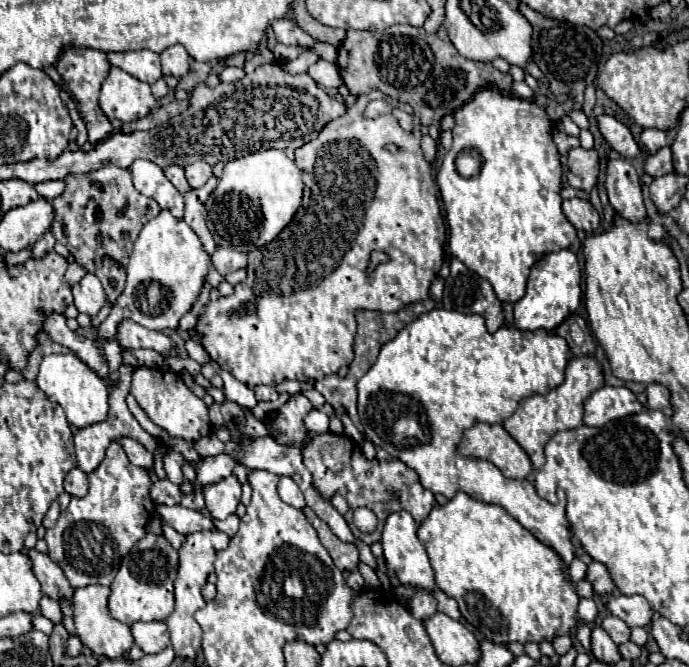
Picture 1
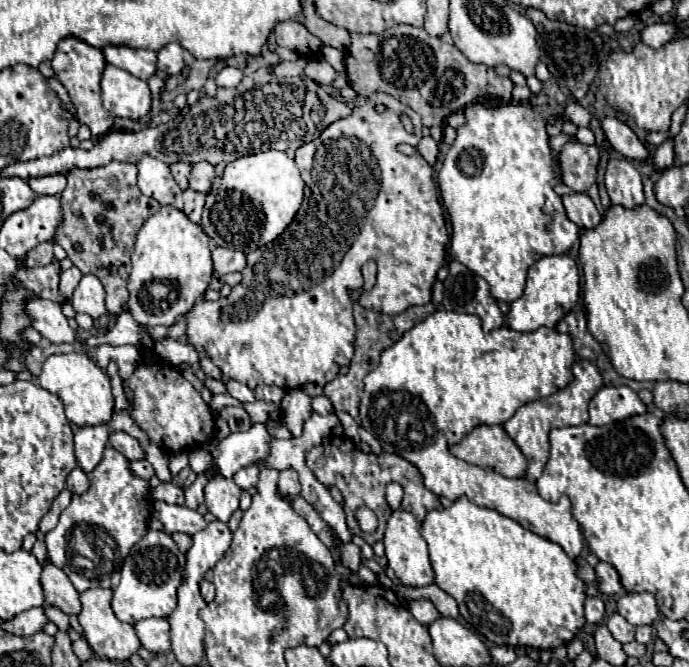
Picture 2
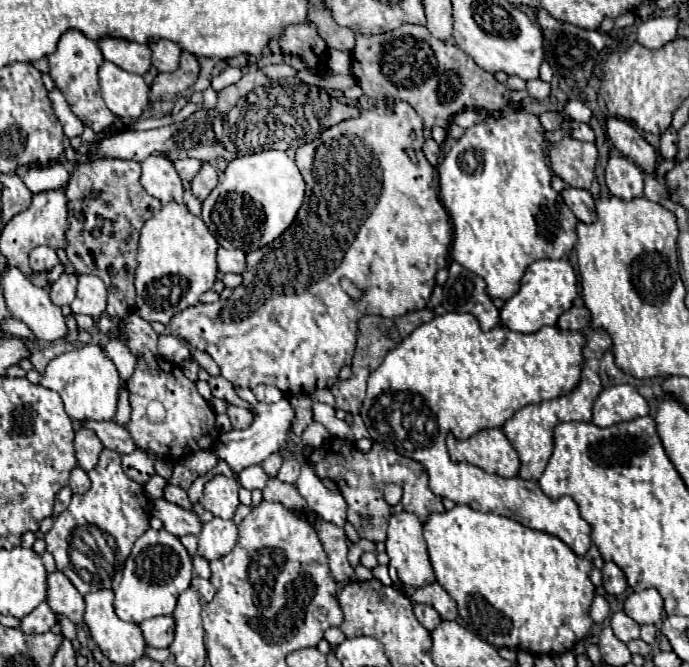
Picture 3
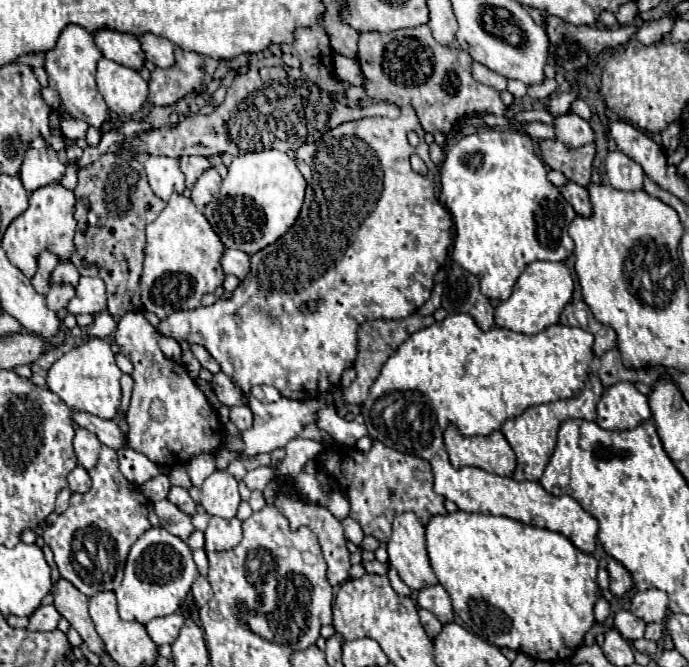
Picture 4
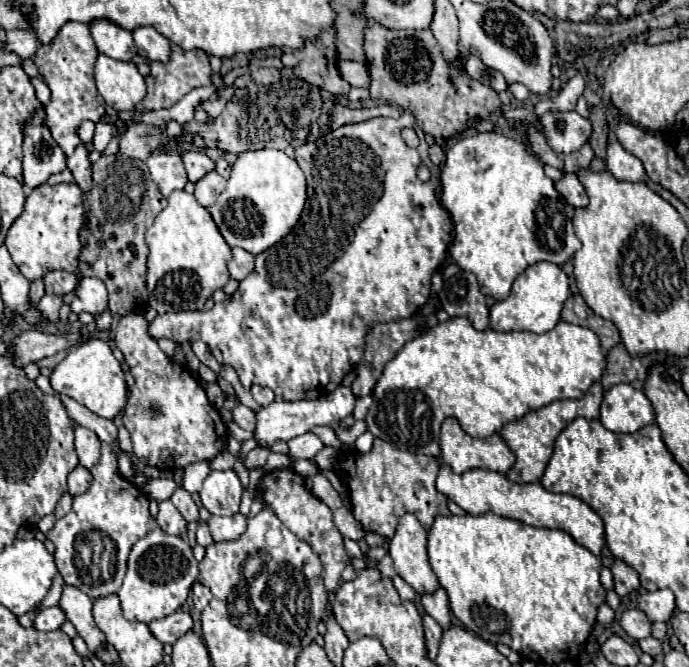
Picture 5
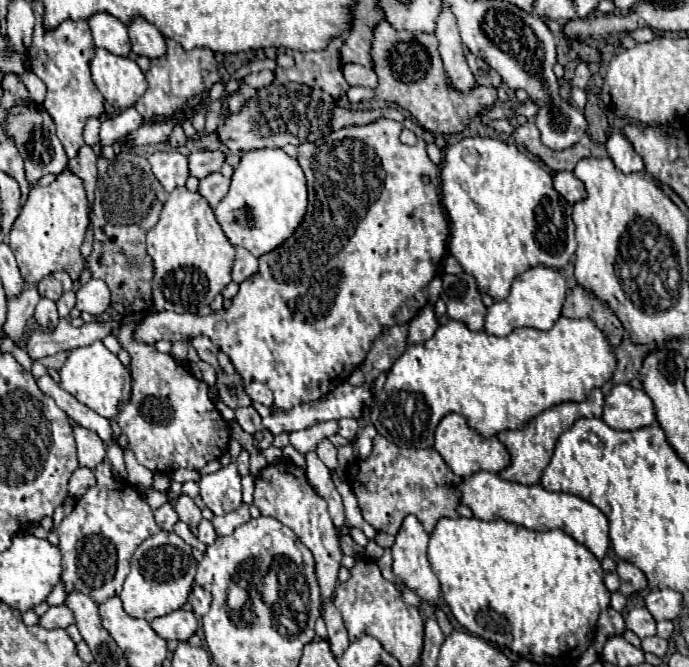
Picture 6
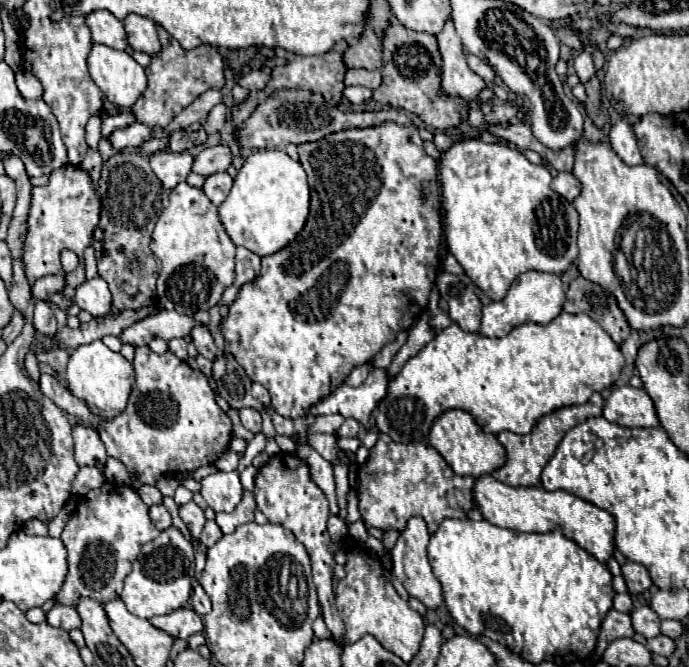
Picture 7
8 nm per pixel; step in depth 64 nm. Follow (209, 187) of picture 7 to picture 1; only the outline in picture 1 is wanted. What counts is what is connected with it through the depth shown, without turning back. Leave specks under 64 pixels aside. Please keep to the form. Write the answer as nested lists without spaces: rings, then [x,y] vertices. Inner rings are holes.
[[[194,162],[186,166],[186,178],[190,188],[202,188],[210,176],[212,176],[212,166],[206,162]]]

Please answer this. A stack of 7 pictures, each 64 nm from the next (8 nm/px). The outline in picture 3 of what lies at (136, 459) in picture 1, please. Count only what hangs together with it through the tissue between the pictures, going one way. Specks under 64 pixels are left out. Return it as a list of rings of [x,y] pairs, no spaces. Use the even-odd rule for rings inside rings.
[[[82,420],[82,426],[86,426],[88,430],[96,432],[96,436],[104,444],[104,448],[116,450],[120,454],[130,454],[130,452],[136,450],[136,444],[134,444],[132,436],[128,434],[128,430],[122,428],[122,426],[118,426],[114,420],[108,420],[108,422]]]

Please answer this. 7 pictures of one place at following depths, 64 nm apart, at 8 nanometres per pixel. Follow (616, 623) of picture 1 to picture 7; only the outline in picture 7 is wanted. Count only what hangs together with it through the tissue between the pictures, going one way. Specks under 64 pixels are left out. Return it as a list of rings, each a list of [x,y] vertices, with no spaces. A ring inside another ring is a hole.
[[[640,606],[630,616],[638,634],[646,638],[654,638],[660,634],[660,618],[656,616],[656,612],[652,612],[650,606]]]

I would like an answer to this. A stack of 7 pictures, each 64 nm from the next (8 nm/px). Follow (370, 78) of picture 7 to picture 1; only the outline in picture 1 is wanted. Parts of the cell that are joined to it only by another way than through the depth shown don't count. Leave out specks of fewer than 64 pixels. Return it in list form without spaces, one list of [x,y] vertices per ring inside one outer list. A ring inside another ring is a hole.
[[[316,42],[312,48],[310,48],[314,54],[318,54],[320,58],[336,64],[336,48],[330,46],[330,44],[324,44],[324,42]]]

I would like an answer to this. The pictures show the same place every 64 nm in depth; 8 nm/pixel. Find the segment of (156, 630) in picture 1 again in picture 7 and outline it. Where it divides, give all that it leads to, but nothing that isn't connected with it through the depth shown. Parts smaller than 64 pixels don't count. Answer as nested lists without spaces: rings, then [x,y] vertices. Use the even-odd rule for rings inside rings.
[[[178,608],[166,616],[154,616],[150,618],[150,624],[168,632],[174,638],[188,638],[204,630],[202,616],[192,612],[192,608]]]

